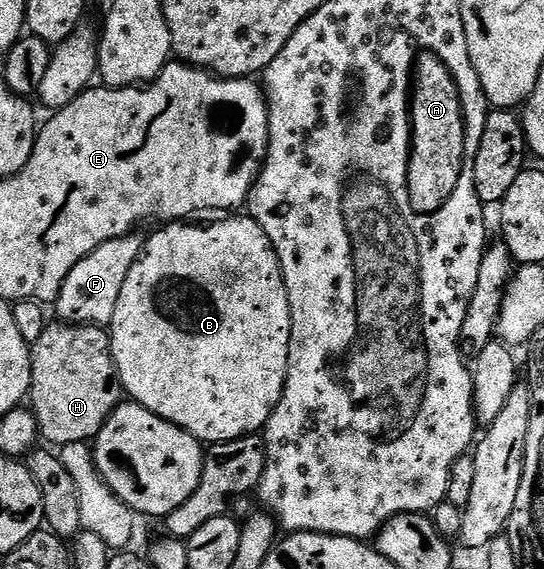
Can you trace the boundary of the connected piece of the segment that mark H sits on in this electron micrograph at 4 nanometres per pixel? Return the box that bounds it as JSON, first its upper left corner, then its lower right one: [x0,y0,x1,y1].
[27,321,123,449]

